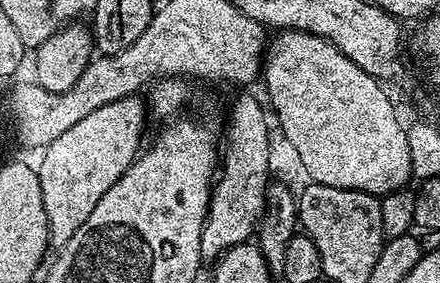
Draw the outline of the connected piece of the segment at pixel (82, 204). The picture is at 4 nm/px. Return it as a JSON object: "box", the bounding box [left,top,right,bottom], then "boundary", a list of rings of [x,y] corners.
{"box":[37,95,149,249],"boundary":[[[142,95],[126,96],[112,104],[93,110],[81,122],[69,126],[61,138],[42,149],[37,163],[39,185],[45,202],[50,243],[61,249],[85,226],[85,218],[93,214],[97,202],[127,172],[140,155],[139,143],[143,140],[143,127],[147,124],[149,108]]]}

